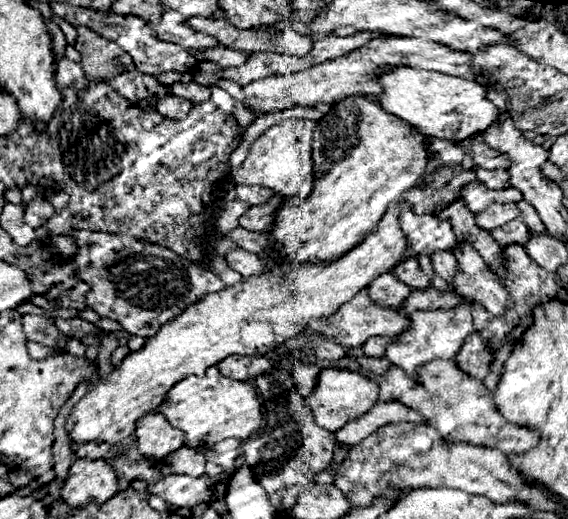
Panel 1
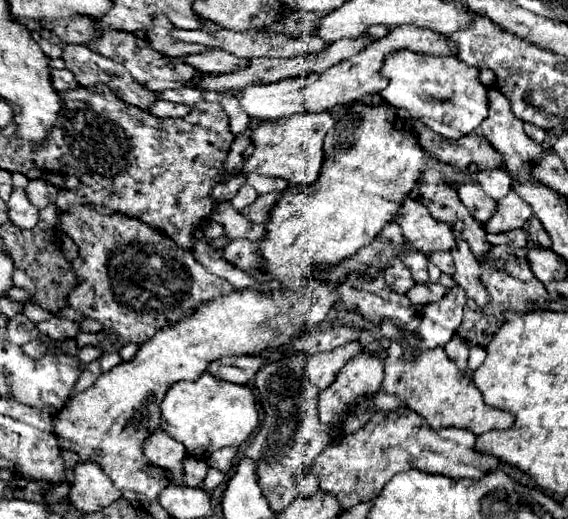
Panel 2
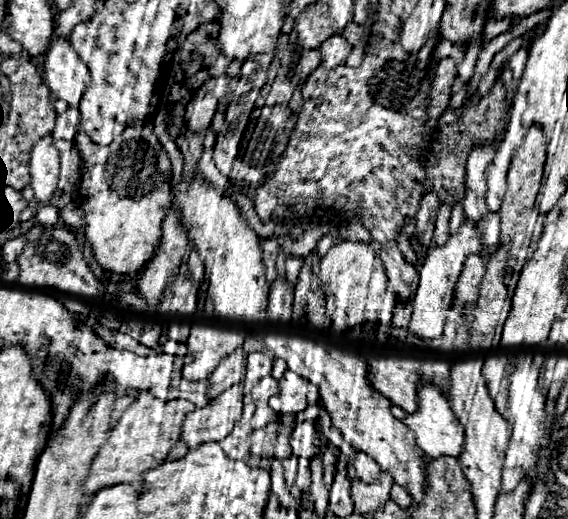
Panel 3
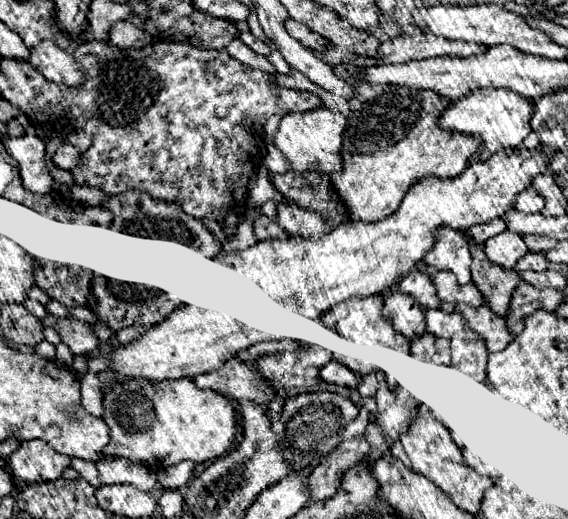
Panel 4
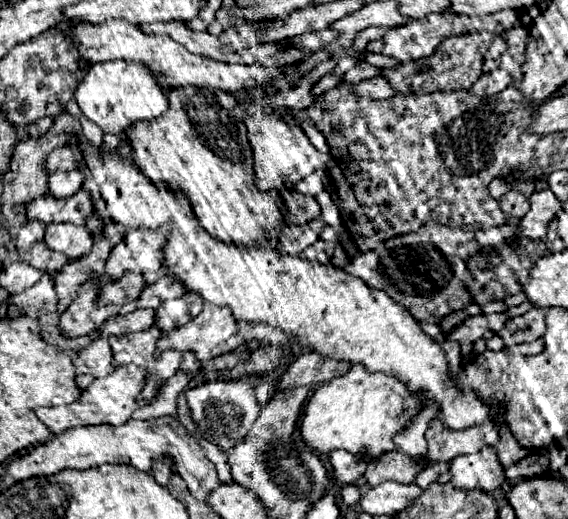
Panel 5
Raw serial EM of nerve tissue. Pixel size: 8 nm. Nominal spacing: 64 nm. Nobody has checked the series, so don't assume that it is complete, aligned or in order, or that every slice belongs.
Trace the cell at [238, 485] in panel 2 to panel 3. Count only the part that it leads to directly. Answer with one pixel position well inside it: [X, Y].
[11, 250]

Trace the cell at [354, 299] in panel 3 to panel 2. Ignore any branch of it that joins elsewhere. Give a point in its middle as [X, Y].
[291, 147]

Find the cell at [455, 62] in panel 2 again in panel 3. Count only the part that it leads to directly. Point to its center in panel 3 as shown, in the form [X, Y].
[436, 432]

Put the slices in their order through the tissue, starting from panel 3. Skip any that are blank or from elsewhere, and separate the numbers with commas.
3, 4, 5, 1, 2

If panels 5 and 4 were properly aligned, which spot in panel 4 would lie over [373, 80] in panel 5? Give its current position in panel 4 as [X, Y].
[237, 43]

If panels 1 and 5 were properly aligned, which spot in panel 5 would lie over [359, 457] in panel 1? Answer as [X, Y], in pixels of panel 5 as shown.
[203, 456]

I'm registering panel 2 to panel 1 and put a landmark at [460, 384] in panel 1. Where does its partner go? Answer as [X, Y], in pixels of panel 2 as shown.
[449, 373]

